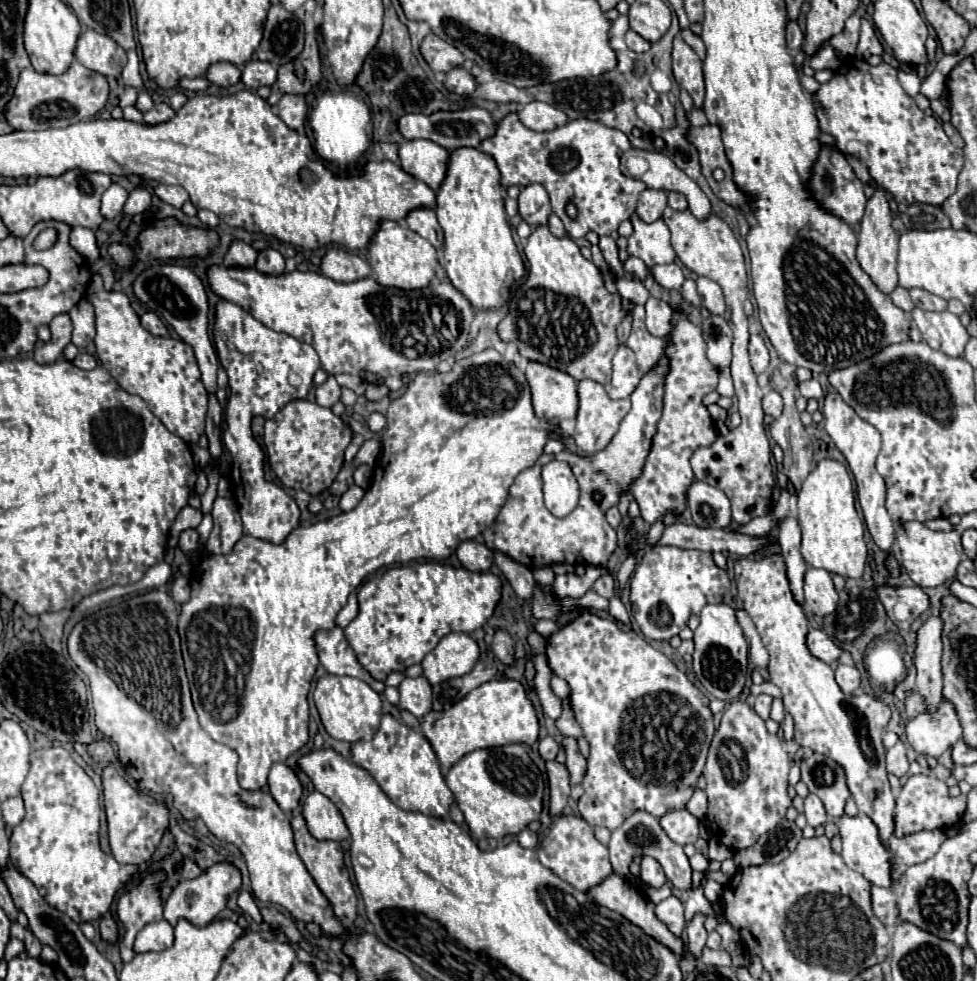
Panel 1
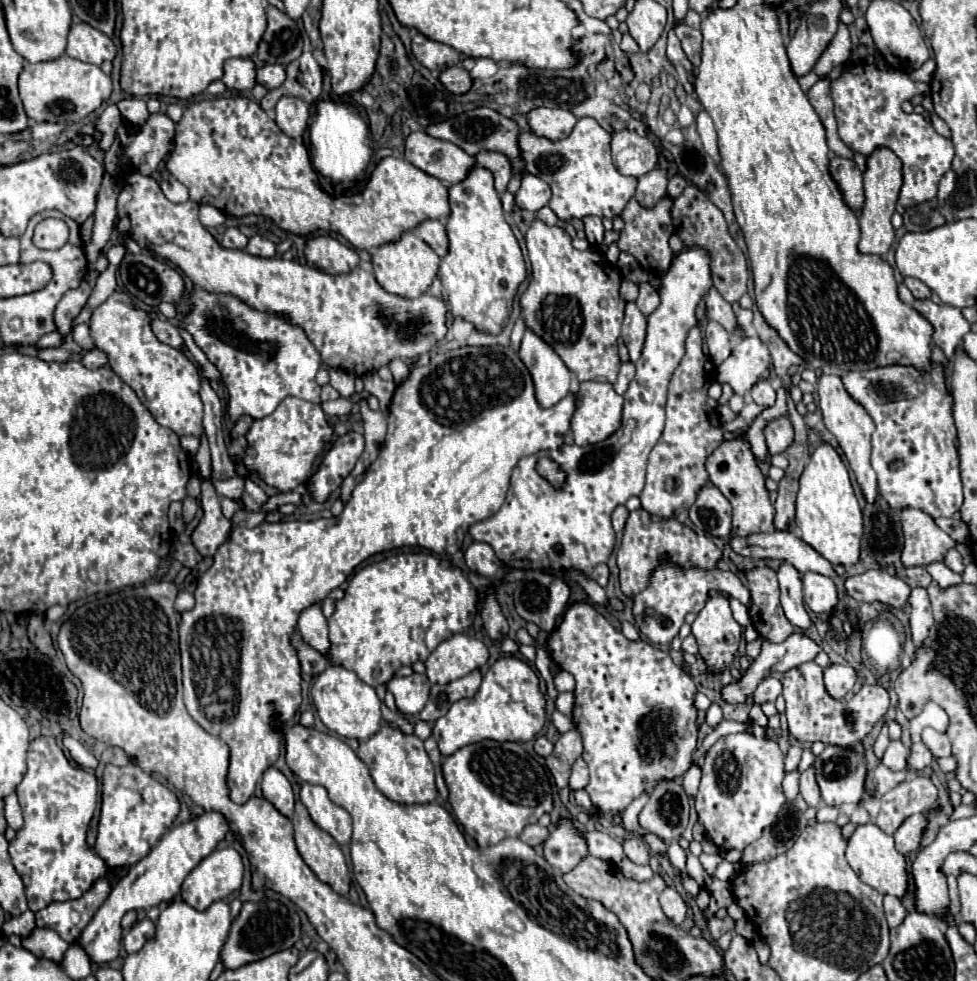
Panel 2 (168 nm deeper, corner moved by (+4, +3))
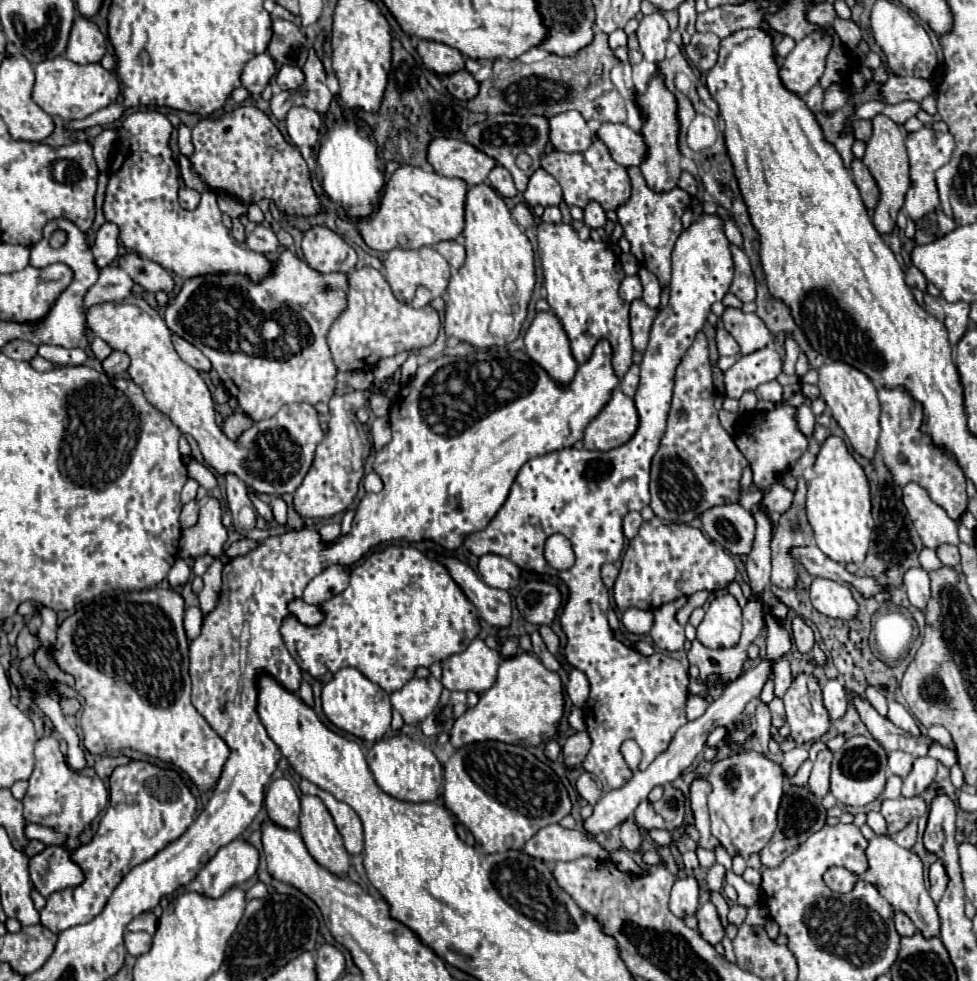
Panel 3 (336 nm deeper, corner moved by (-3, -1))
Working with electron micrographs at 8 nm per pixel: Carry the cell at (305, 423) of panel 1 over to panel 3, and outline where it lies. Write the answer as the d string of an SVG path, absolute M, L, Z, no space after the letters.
M131 296L125 300L128 302L105 302L105 304L91 306L87 310L87 324L95 332L95 336L105 340L113 350L121 350L131 358L127 372L129 372L131 380L143 390L145 398L157 410L161 410L165 416L169 416L171 422L183 434L189 434L197 440L201 452L205 454L205 462L211 468L215 468L217 472L237 474L253 492L277 494L277 496L293 494L297 490L297 486L303 482L305 474L309 472L309 466L313 464L317 444L321 442L321 438L325 438L325 432L321 430L321 424L319 424L317 410L311 404L287 404L271 420L255 422L249 430L243 432L243 438L239 442L231 442L215 422L215 404L213 404L213 398L211 398L211 392L209 392L205 380L199 376L199 372L195 368L185 364L179 358L179 354L175 352L175 348L171 344L171 330L165 326L165 320L144 299Z

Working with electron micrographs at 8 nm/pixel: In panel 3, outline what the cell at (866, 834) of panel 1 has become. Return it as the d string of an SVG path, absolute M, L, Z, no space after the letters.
M875 836L869 840L867 846L867 862L869 868L865 872L865 880L871 882L879 894L893 906L893 910L905 912L913 924L923 932L923 936L939 936L939 918L935 910L935 902L931 900L927 888L925 888L925 876L923 876L923 862L919 860L917 854L911 850L901 848L895 844L893 838L889 836Z

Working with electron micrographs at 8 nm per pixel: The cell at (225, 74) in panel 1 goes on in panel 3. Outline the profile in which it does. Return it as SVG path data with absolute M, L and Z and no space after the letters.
M259 54L243 66L241 86L257 96L269 84L273 74L275 74L275 62L271 60L271 56L269 54Z

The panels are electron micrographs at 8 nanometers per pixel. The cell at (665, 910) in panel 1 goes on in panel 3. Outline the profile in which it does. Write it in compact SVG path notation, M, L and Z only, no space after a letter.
M693 878L677 880L673 890L671 890L669 910L677 918L685 918L685 916L693 916L697 906L699 906L699 886L697 886L697 882Z

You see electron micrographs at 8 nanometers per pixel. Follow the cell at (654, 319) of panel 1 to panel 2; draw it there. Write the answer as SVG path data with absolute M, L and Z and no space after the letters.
M642 282L642 284L640 284L640 294L638 294L638 298L636 298L636 306L640 308L640 312L642 312L644 316L650 316L650 314L658 308L658 304L660 304L658 292L656 292L648 282Z

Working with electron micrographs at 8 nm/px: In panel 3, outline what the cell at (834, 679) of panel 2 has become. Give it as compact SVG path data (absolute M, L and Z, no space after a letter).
M839 678L827 680L827 684L823 686L823 702L825 702L825 708L829 710L831 720L837 720L845 714L847 692L845 692L845 684Z

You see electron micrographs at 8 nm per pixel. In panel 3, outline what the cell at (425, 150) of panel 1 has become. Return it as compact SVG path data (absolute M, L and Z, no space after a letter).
M433 138L427 148L427 162L433 170L447 178L461 178L469 188L487 182L491 168L497 164L465 140Z

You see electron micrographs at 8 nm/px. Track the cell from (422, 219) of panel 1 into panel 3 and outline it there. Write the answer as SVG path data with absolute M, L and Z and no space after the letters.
M445 240L445 242L439 242L435 248L453 268L459 268L465 260L465 248L459 240Z

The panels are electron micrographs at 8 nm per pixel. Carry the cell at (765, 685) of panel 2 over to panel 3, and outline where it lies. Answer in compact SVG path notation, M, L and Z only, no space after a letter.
M783 656L775 666L773 666L773 674L775 674L775 696L783 698L787 688L791 686L791 670L789 670L789 662L787 656Z

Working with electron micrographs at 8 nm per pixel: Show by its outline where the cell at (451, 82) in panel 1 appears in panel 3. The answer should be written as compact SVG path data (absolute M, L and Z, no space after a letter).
M459 70L455 74L449 74L445 78L445 84L447 84L447 90L459 100L471 100L479 92L477 80L467 70Z

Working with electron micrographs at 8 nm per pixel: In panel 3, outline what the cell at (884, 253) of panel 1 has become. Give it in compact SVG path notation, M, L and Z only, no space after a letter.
M881 114L873 118L873 136L867 142L863 164L869 168L871 176L875 178L875 182L879 186L879 202L877 202L877 208L873 214L873 226L881 236L891 234L895 228L895 218L897 218L897 214L905 202L905 194L911 186L909 158L907 158L907 150L905 150L905 132L901 130L899 124L895 124L893 120L889 120L887 116L881 116Z

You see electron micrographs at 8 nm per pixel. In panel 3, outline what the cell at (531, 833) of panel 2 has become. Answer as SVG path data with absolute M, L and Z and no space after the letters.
M559 824L541 828L523 848L529 856L535 856L543 862L569 862L577 860L581 856L597 858L597 860L609 860L611 852L601 846L593 836L575 830L575 828L563 828Z

